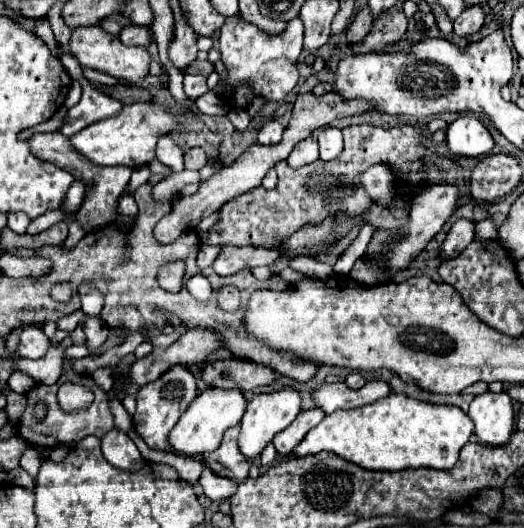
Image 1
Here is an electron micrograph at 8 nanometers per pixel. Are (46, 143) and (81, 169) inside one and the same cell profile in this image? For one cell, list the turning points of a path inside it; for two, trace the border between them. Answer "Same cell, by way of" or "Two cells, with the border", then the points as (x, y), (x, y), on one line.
Same cell, by way of (64, 150)

